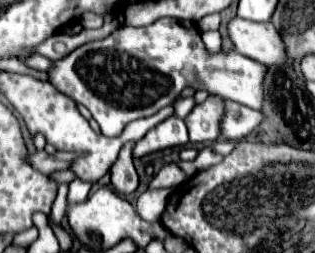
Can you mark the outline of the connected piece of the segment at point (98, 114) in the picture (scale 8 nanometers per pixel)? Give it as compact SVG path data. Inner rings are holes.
M163 17L147 27L123 25L101 41L89 41L67 57L53 61L47 75L51 85L91 111L103 135L115 137L127 123L173 105L185 87L193 87L195 91L205 89L209 95L261 109L263 71L261 63L237 51L227 53L221 47L221 51L209 53L195 23ZM165 89L167 99L161 99L165 97Z

